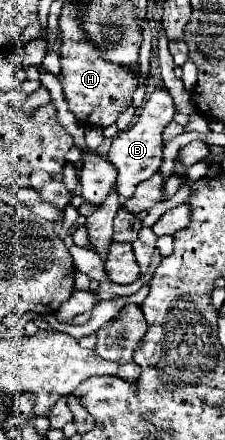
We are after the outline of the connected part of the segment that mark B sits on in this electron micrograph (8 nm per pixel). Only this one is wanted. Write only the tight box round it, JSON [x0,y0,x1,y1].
[107,87,175,203]

